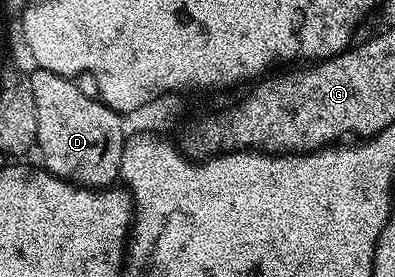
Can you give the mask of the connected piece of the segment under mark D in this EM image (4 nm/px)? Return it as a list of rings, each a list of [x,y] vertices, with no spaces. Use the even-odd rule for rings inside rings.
[[[36,68],[33,71],[28,78],[28,83],[34,92],[34,108],[38,120],[36,146],[41,156],[44,157],[43,169],[49,174],[65,178],[67,182],[74,182],[85,188],[111,187],[119,179],[122,168],[122,148],[126,137],[125,119],[116,111],[111,110],[105,102],[100,101],[99,97],[91,93],[88,95],[79,86],[79,81],[65,78],[64,75],[55,74],[49,70]]]

